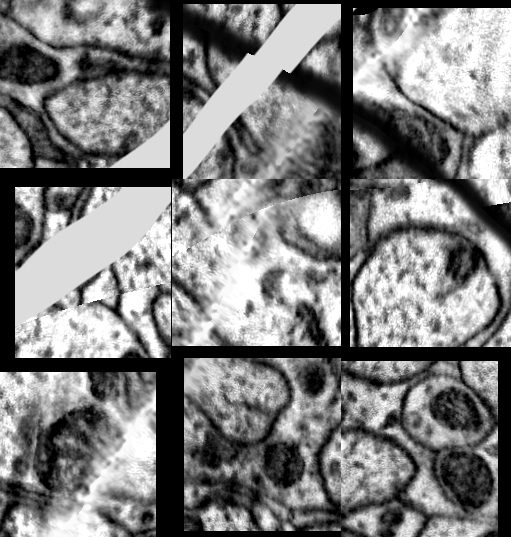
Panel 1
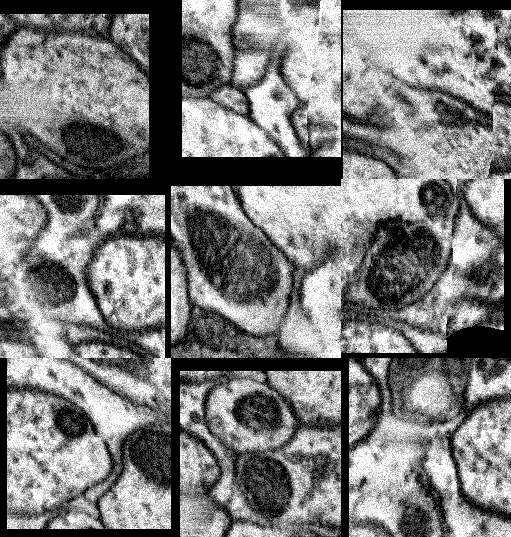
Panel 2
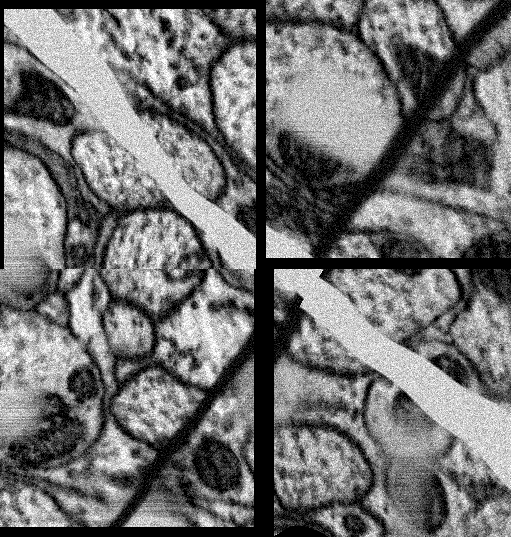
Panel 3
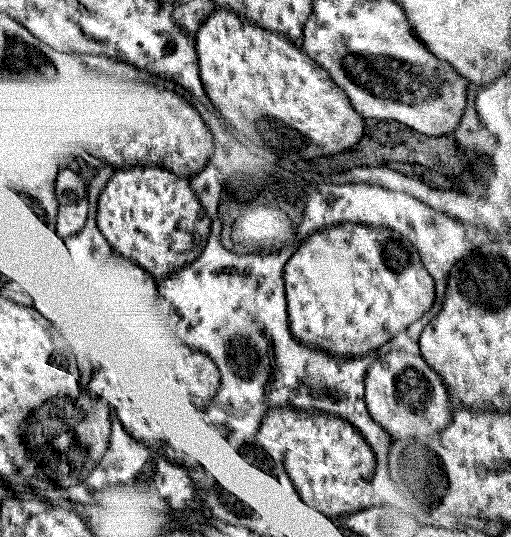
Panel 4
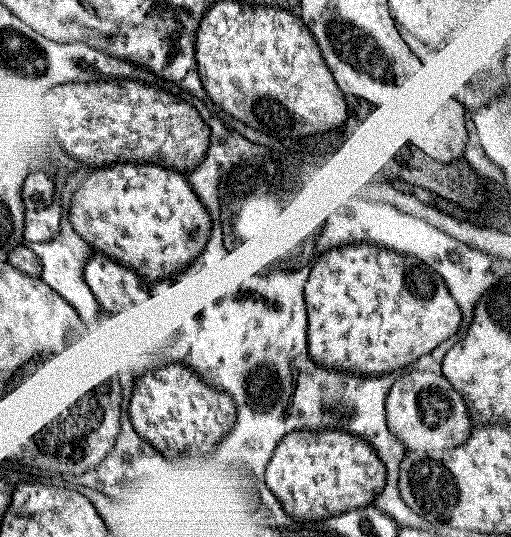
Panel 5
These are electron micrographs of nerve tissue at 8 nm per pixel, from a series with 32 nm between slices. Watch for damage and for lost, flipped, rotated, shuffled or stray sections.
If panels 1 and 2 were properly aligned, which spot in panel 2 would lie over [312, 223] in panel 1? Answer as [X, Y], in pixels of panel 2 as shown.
[418, 399]

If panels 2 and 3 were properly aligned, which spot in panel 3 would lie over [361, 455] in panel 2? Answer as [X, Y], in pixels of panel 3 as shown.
[187, 318]

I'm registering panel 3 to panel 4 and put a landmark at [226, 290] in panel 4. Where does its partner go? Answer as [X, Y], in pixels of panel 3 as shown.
[228, 326]

